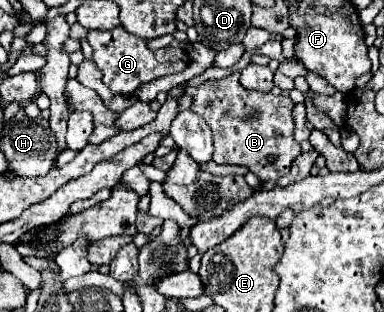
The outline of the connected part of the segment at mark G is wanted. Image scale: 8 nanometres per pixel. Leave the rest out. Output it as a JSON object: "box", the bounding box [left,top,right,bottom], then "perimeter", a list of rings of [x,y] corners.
{"box":[86,26,190,94],"perimeter":[[[118,26],[114,30],[88,30],[86,40],[94,50],[92,58],[102,72],[102,82],[106,86],[110,86],[112,94],[134,94],[134,90],[140,84],[146,84],[146,82],[156,80],[166,74],[182,72],[190,62],[188,52],[182,52],[180,48],[168,46],[168,48],[160,48],[156,52],[148,50],[146,40],[130,36],[122,26]]]}

